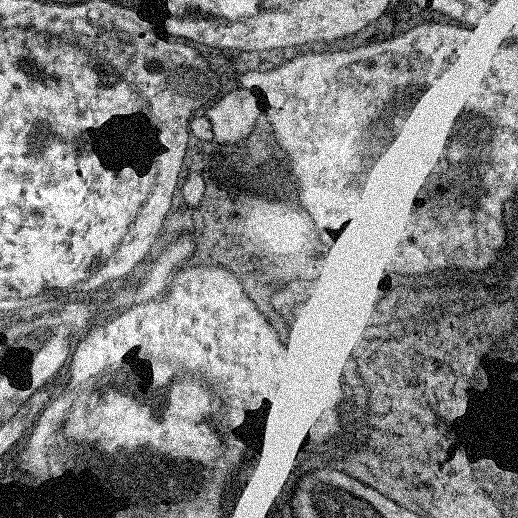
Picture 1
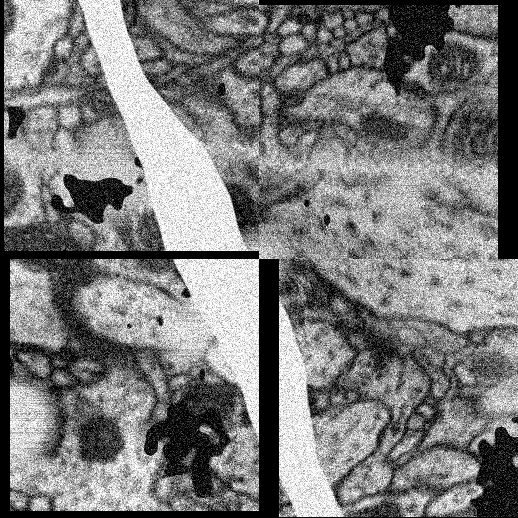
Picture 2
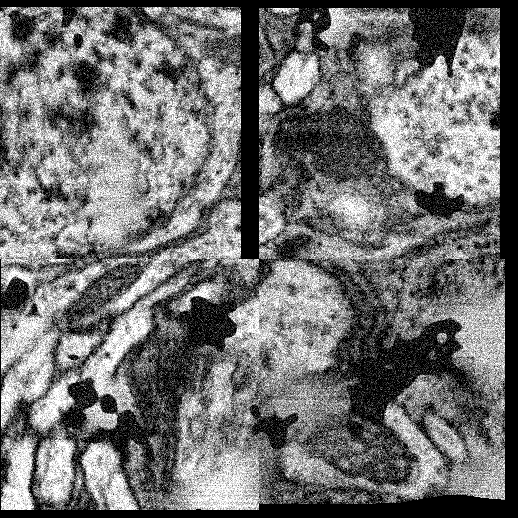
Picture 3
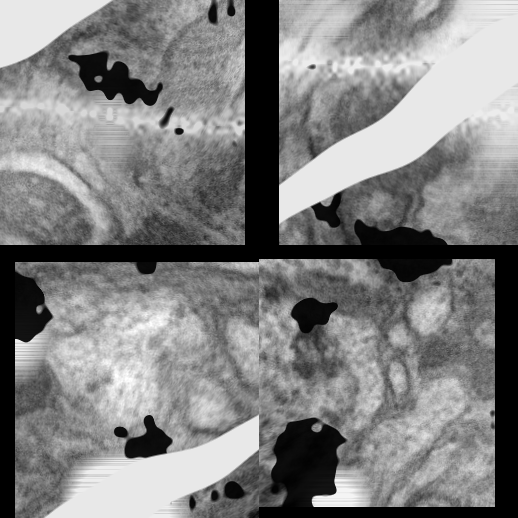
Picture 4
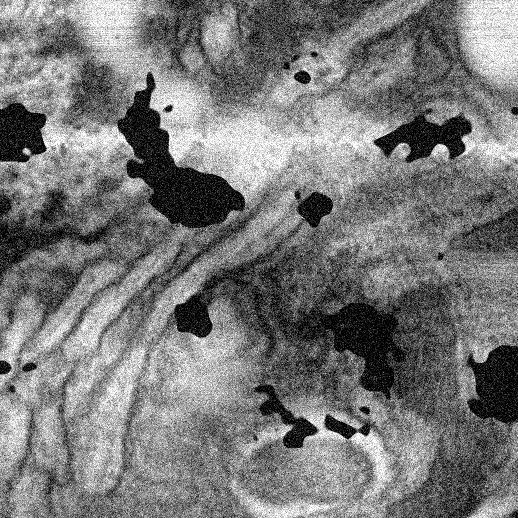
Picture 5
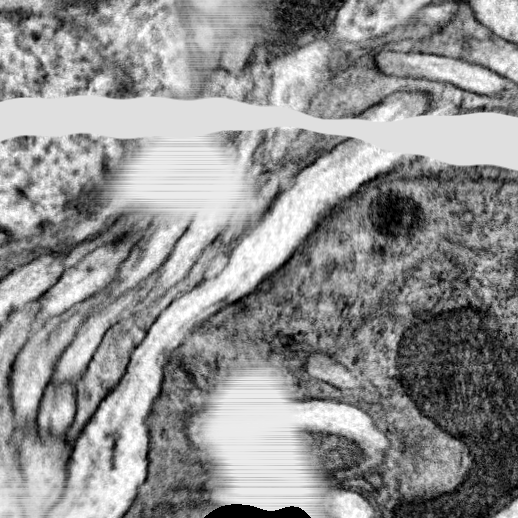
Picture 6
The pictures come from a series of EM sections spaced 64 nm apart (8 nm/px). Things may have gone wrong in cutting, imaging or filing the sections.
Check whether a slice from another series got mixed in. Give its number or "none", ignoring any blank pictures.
2

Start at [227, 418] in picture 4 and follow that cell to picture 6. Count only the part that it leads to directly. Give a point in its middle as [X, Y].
[471, 77]

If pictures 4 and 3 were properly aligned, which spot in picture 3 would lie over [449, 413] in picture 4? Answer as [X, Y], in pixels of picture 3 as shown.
[299, 194]

